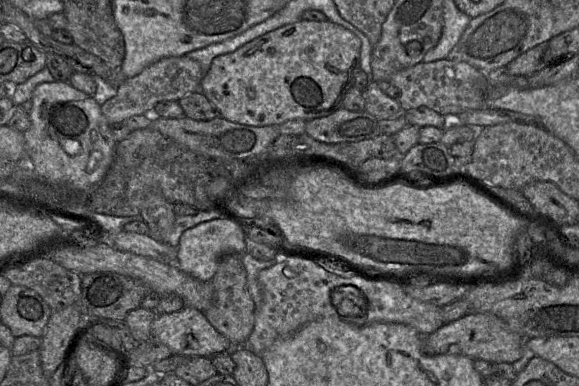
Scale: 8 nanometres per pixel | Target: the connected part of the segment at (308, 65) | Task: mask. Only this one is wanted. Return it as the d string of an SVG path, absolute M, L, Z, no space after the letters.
M299 19L267 32L232 53L217 56L202 78L200 89L218 109L220 117L248 126L280 125L288 120L327 116L342 108L345 92L353 84L353 73L360 64L360 39L329 20Z

